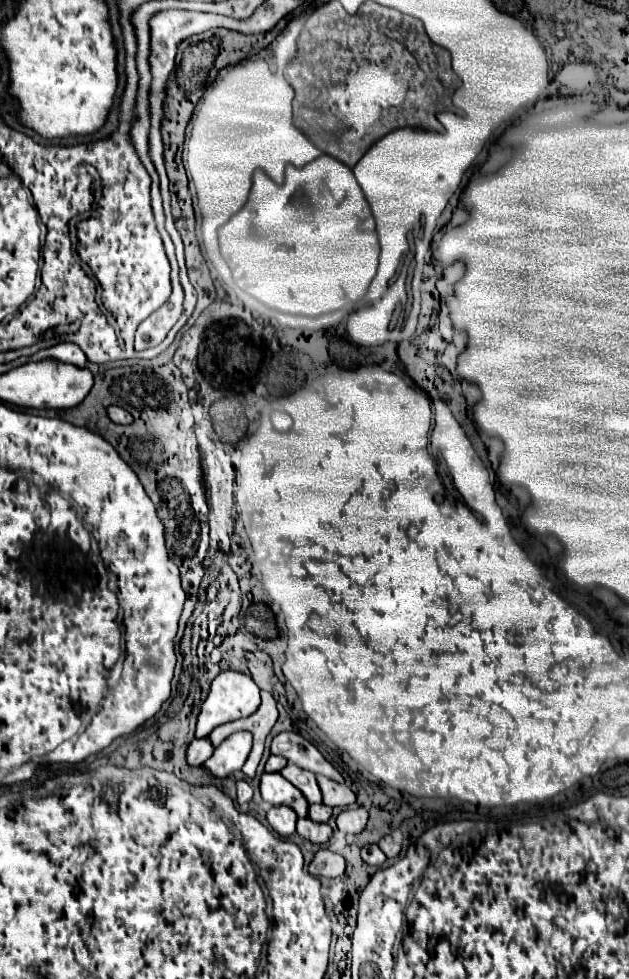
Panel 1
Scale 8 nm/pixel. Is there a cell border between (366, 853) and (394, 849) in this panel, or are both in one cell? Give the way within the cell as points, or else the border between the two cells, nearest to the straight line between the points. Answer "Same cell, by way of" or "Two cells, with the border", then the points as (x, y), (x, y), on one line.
Two cells, with the border (377, 843), (381, 847), (381, 850), (385, 853), (385, 856), (389, 859), (389, 861)

